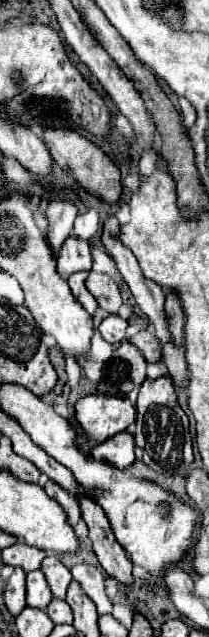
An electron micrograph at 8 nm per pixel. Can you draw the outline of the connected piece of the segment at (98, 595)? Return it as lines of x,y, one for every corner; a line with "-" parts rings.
77,564
71,568
73,578
81,584
83,592
95,602
97,612
99,614
111,614
111,600
105,594
105,586
103,586
103,572
97,566
89,566
89,564

